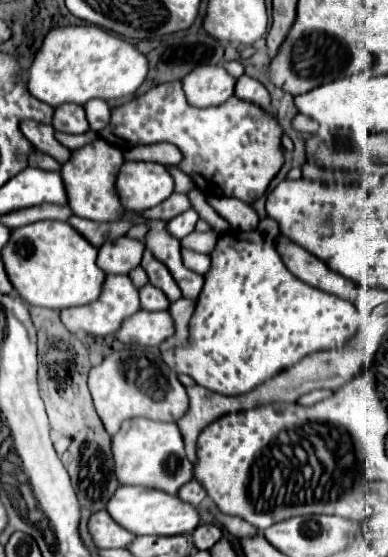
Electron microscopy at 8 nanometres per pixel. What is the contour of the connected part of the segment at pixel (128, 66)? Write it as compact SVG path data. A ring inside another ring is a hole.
M93 24L62 26L46 34L28 70L28 92L54 108L64 102L84 106L92 98L114 100L136 94L146 74L146 56L122 36Z

